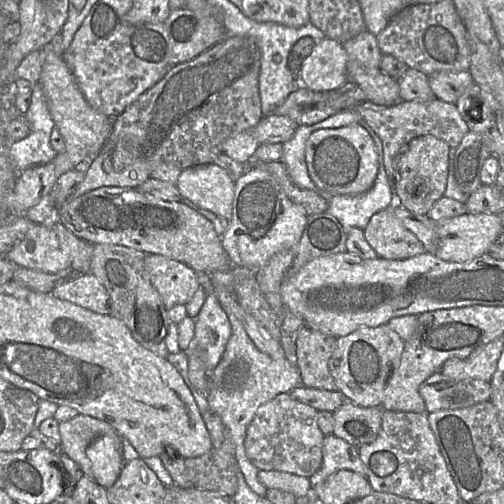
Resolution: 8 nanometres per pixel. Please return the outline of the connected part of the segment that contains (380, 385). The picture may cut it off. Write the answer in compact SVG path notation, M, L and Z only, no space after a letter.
M388 325L363 326L346 336L337 337L329 369L337 390L345 396L345 402L361 407L381 406L386 384L400 365L404 345L404 340Z

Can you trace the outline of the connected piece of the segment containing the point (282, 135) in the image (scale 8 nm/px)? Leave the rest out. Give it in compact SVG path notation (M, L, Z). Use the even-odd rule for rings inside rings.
M271 113L264 117L259 124L253 128L253 135L259 145L283 145L292 138L297 128L298 125L291 119Z

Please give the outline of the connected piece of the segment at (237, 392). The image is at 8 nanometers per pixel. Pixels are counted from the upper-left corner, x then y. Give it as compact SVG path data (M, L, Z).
M229 314L228 316L232 332L220 362L244 362L247 365L247 377L245 382L236 389L208 389L206 398L211 410L219 415L231 434L235 445L236 461L246 484L254 493L265 497L267 488L258 478L259 470L246 455L246 431L260 406L281 393L290 393L294 388L302 385L302 379L297 364L296 366L291 365L285 358L274 359L260 351L246 334L243 324L238 319L235 319L234 315Z

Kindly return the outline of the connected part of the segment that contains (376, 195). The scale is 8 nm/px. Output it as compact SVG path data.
M364 121L358 123L370 134L379 160L379 170L373 187L357 195L332 195L327 211L347 230L357 227L364 230L370 218L377 212L389 208L394 200L388 174L383 163L382 141Z

